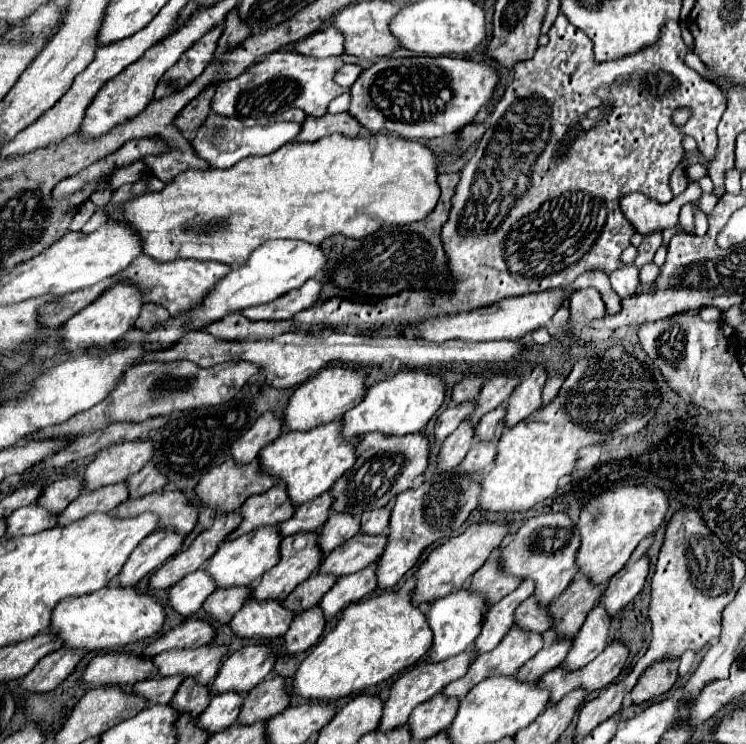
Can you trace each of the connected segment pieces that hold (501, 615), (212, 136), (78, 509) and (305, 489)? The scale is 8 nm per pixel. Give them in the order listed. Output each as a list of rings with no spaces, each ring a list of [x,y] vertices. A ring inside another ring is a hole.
[[[524,580],[514,592],[504,596],[500,602],[496,602],[488,610],[484,628],[482,628],[480,636],[476,638],[476,644],[474,644],[476,654],[488,652],[500,644],[500,640],[506,636],[506,632],[514,624],[514,608],[518,608],[532,594],[534,594],[532,580]]]
[[[212,112],[208,114],[206,122],[196,132],[192,140],[192,148],[196,156],[206,160],[212,168],[230,168],[246,156],[266,156],[276,152],[286,142],[292,142],[298,136],[298,132],[300,132],[300,124],[296,122],[278,122],[278,124],[248,128],[238,118],[228,118],[228,116],[220,116]]]
[[[118,482],[114,486],[102,486],[96,488],[92,492],[82,492],[82,496],[78,496],[74,502],[70,502],[70,506],[60,512],[58,524],[70,524],[74,520],[80,520],[92,512],[112,512],[116,506],[120,506],[124,500],[128,500],[128,484],[126,482]]]
[[[340,420],[320,424],[306,432],[284,432],[278,440],[270,442],[260,452],[262,472],[272,474],[276,480],[288,484],[288,496],[294,506],[300,506],[328,488],[356,462],[356,444],[360,440],[344,440]]]

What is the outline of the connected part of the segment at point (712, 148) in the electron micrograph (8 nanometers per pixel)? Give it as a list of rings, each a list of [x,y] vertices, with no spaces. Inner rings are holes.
[[[558,14],[556,22],[552,24],[552,28],[548,32],[548,44],[544,48],[538,48],[536,54],[534,54],[534,58],[516,64],[516,68],[514,68],[516,70],[514,82],[506,88],[502,100],[496,104],[494,112],[488,116],[488,120],[486,120],[488,130],[482,136],[482,140],[478,142],[474,156],[468,160],[468,164],[460,172],[460,184],[458,184],[456,196],[452,200],[454,206],[450,210],[450,220],[448,220],[448,224],[442,230],[442,242],[444,242],[444,248],[446,248],[446,254],[448,254],[450,274],[456,280],[454,294],[432,294],[432,292],[414,292],[414,290],[410,290],[410,292],[402,292],[398,296],[390,296],[390,298],[378,300],[374,304],[372,302],[354,302],[354,300],[330,298],[326,302],[314,304],[312,308],[296,314],[292,320],[286,320],[286,322],[266,322],[266,320],[252,322],[252,320],[246,320],[240,312],[234,312],[234,314],[230,314],[230,316],[226,316],[226,318],[210,324],[206,330],[212,336],[224,338],[224,340],[234,340],[234,338],[240,338],[240,336],[244,336],[244,338],[248,338],[248,336],[268,336],[268,338],[272,338],[272,336],[278,336],[282,332],[296,330],[296,328],[298,330],[308,330],[312,326],[340,326],[340,324],[342,326],[348,326],[348,328],[356,328],[356,330],[374,330],[376,326],[390,326],[392,322],[420,322],[420,320],[430,318],[430,316],[458,314],[458,312],[468,312],[468,310],[476,310],[476,308],[482,308],[482,306],[490,306],[490,304],[494,304],[498,300],[504,300],[504,298],[510,298],[510,296],[536,294],[536,292],[544,292],[544,290],[550,290],[550,288],[570,286],[582,272],[588,272],[588,270],[602,270],[606,274],[614,272],[616,268],[622,266],[620,264],[620,254],[622,254],[624,248],[628,248],[630,236],[634,234],[632,224],[620,212],[620,204],[618,204],[620,198],[626,196],[626,194],[630,194],[630,192],[642,192],[642,194],[656,194],[654,198],[658,198],[660,202],[670,202],[672,200],[672,192],[670,192],[668,180],[670,180],[672,170],[678,166],[678,162],[684,156],[684,150],[680,148],[682,134],[694,136],[694,140],[700,146],[700,152],[704,152],[704,156],[708,160],[712,160],[712,156],[716,154],[716,144],[718,144],[716,126],[718,126],[718,120],[724,114],[726,98],[724,98],[722,90],[714,82],[708,82],[698,72],[694,72],[692,68],[688,68],[684,64],[684,56],[686,56],[686,44],[684,44],[684,40],[680,36],[680,26],[678,26],[678,22],[668,22],[668,24],[664,24],[664,28],[660,32],[660,40],[656,40],[656,44],[650,44],[648,48],[642,48],[640,52],[636,52],[632,56],[622,56],[620,60],[608,60],[608,62],[596,64],[594,50],[590,46],[590,38],[582,30],[578,30],[576,26],[572,26],[564,14]],[[680,106],[688,106],[692,110],[692,118],[686,122],[684,128],[676,128],[670,122],[672,112],[676,108],[680,108]]]

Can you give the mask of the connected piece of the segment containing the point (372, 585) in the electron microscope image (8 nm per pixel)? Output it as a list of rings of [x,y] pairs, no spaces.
[[[370,564],[368,568],[352,574],[342,576],[320,600],[320,608],[324,610],[326,618],[334,618],[340,610],[344,610],[348,604],[354,604],[366,594],[372,594],[376,590],[376,564]]]

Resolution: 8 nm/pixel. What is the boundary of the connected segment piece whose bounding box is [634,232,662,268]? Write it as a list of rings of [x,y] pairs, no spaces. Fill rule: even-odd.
[[[652,232],[652,234],[648,234],[648,236],[642,240],[642,244],[638,246],[638,256],[636,256],[634,264],[636,264],[638,268],[642,268],[642,264],[652,262],[652,258],[654,258],[654,254],[656,254],[656,250],[658,250],[660,244],[662,244],[662,232]]]

